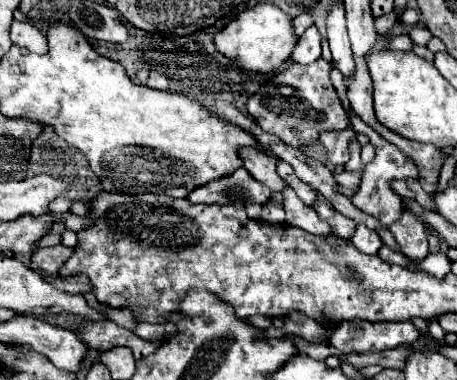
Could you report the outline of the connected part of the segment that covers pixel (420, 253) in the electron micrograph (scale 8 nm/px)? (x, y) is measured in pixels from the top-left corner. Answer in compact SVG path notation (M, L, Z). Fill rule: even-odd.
M403 214L399 222L389 226L391 232L395 232L395 240L399 242L401 252L411 260L407 270L419 272L419 260L423 260L429 254L427 248L427 236L425 236L425 224L415 220L415 216Z

